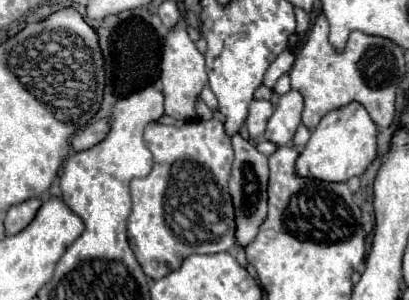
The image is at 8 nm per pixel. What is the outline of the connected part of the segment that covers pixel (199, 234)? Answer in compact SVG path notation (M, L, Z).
M191 121L185 127L149 123L145 127L145 143L153 153L153 171L143 179L131 181L133 209L127 223L129 245L151 279L161 279L179 269L181 261L193 253L219 253L235 247L235 209L229 193L233 147L221 121Z

